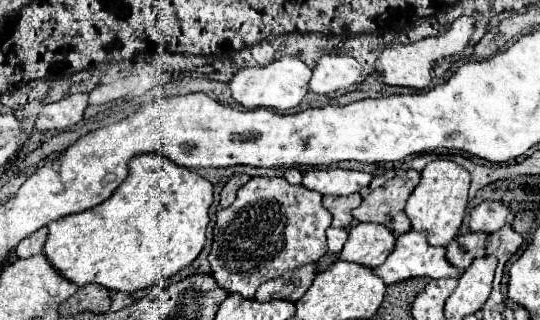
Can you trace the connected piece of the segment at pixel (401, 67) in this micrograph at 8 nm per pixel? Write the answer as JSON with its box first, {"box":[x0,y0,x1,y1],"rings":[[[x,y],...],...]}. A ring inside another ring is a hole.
{"box":[379,16,473,90],"rings":[[[461,16],[457,18],[451,28],[441,34],[441,36],[433,36],[433,38],[425,38],[419,40],[415,44],[407,44],[407,46],[391,46],[385,48],[379,56],[379,66],[381,66],[381,74],[383,74],[383,82],[389,86],[407,86],[407,88],[419,88],[425,90],[431,82],[431,68],[437,60],[453,56],[453,54],[461,54],[473,34],[473,18],[471,16]]]}

